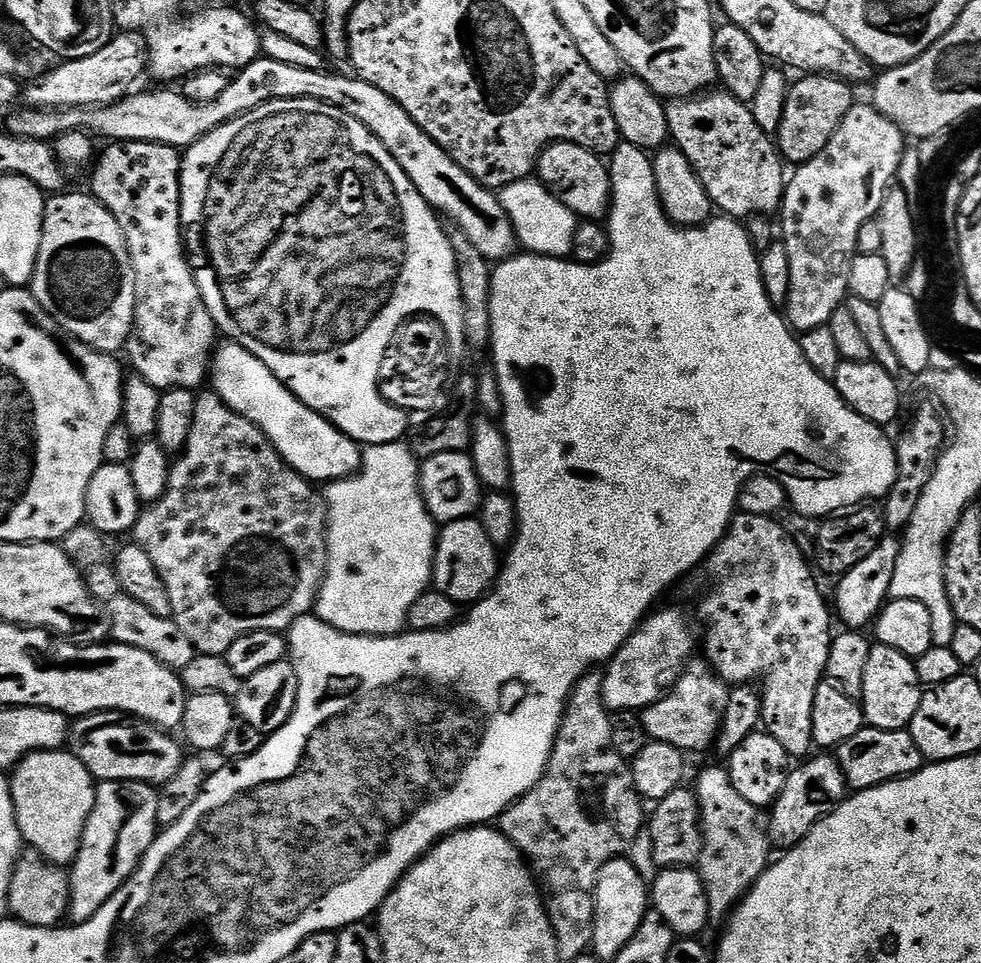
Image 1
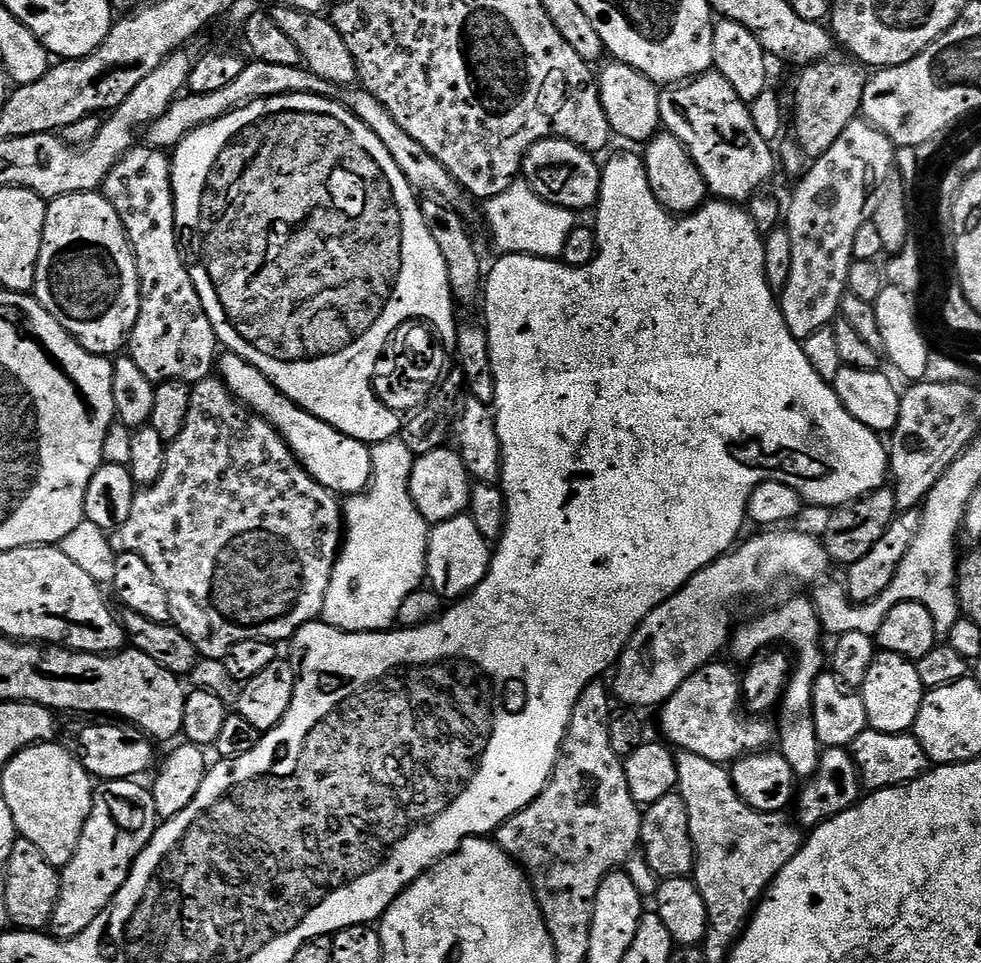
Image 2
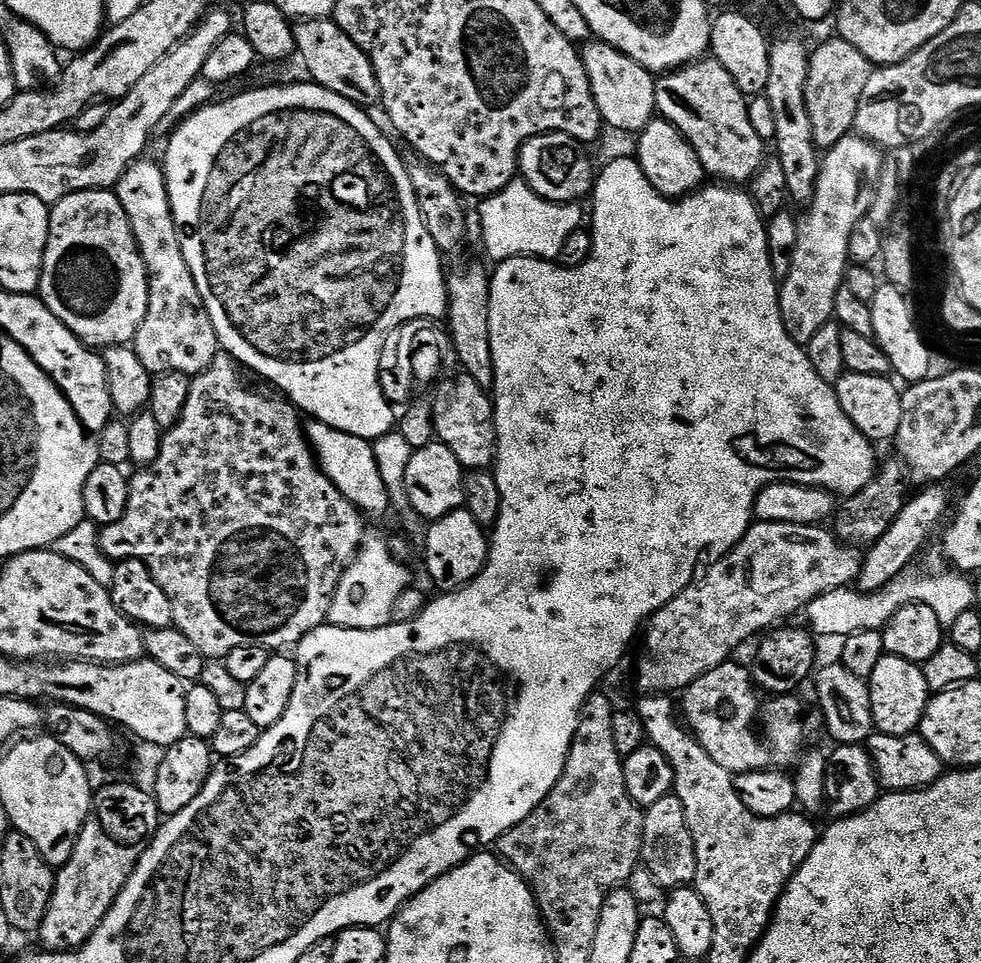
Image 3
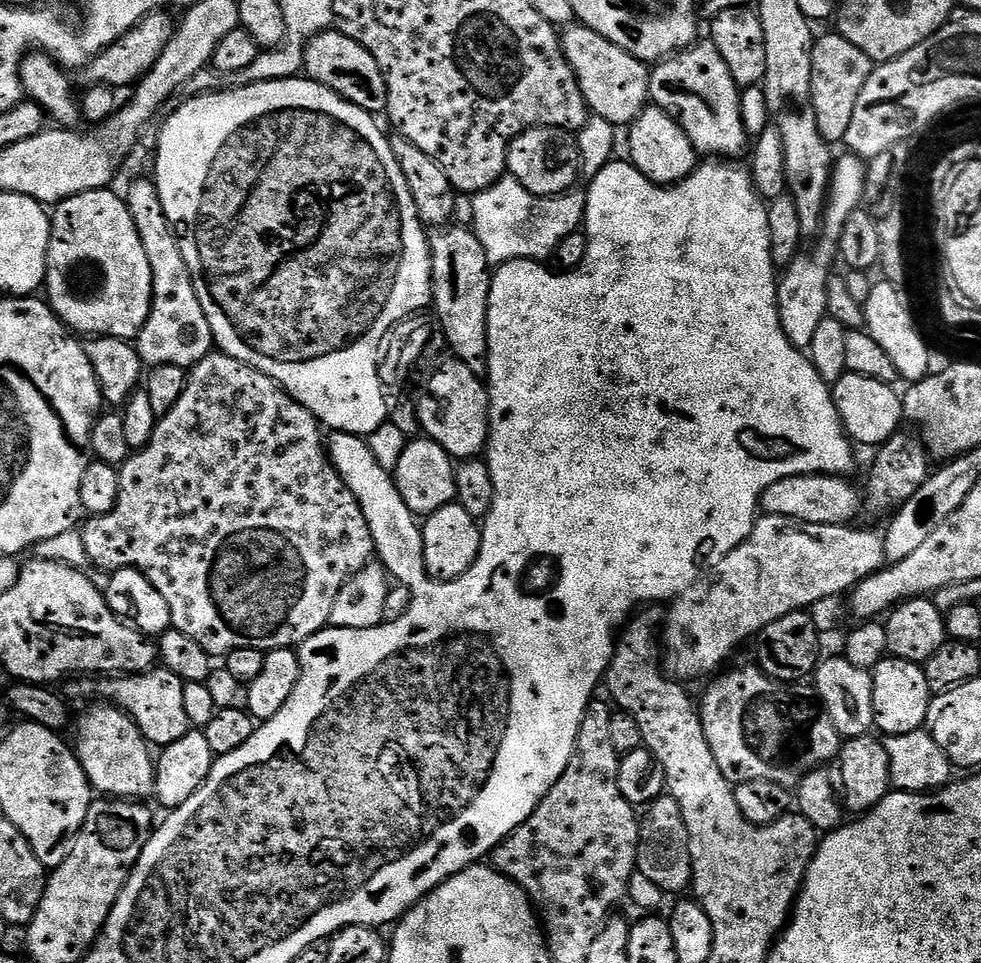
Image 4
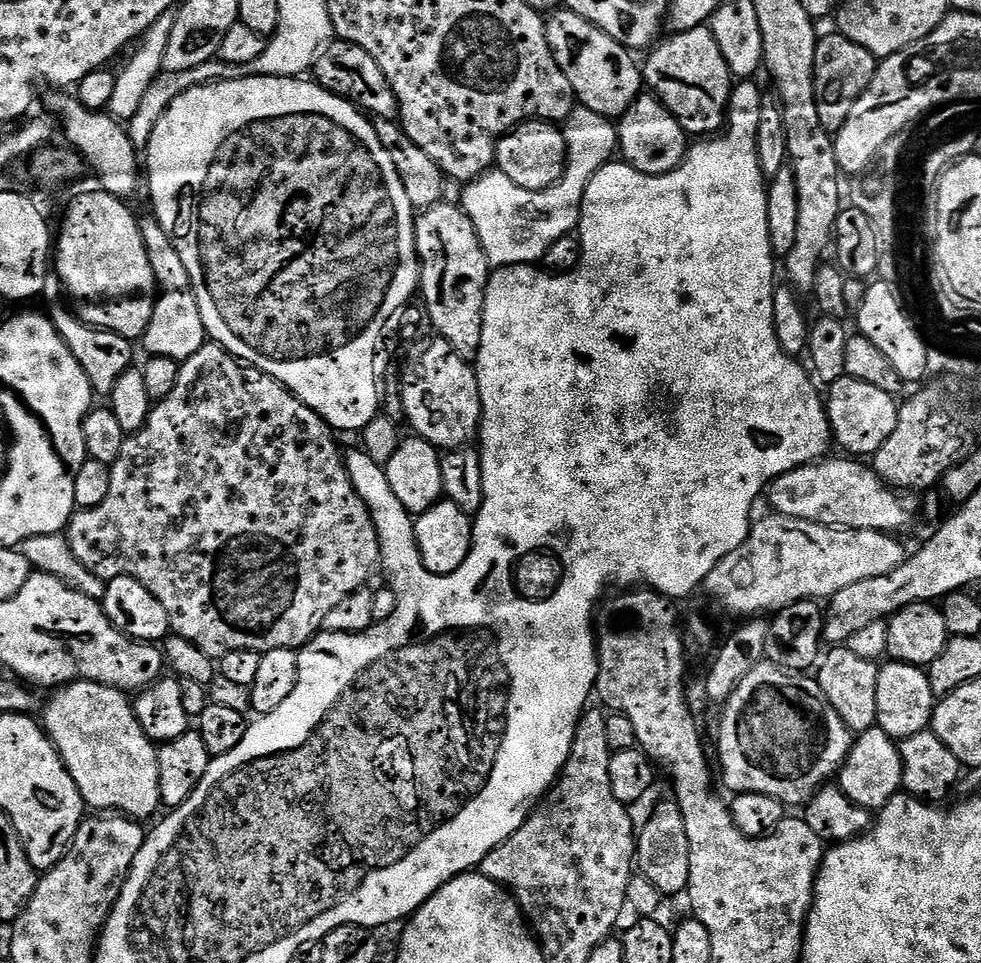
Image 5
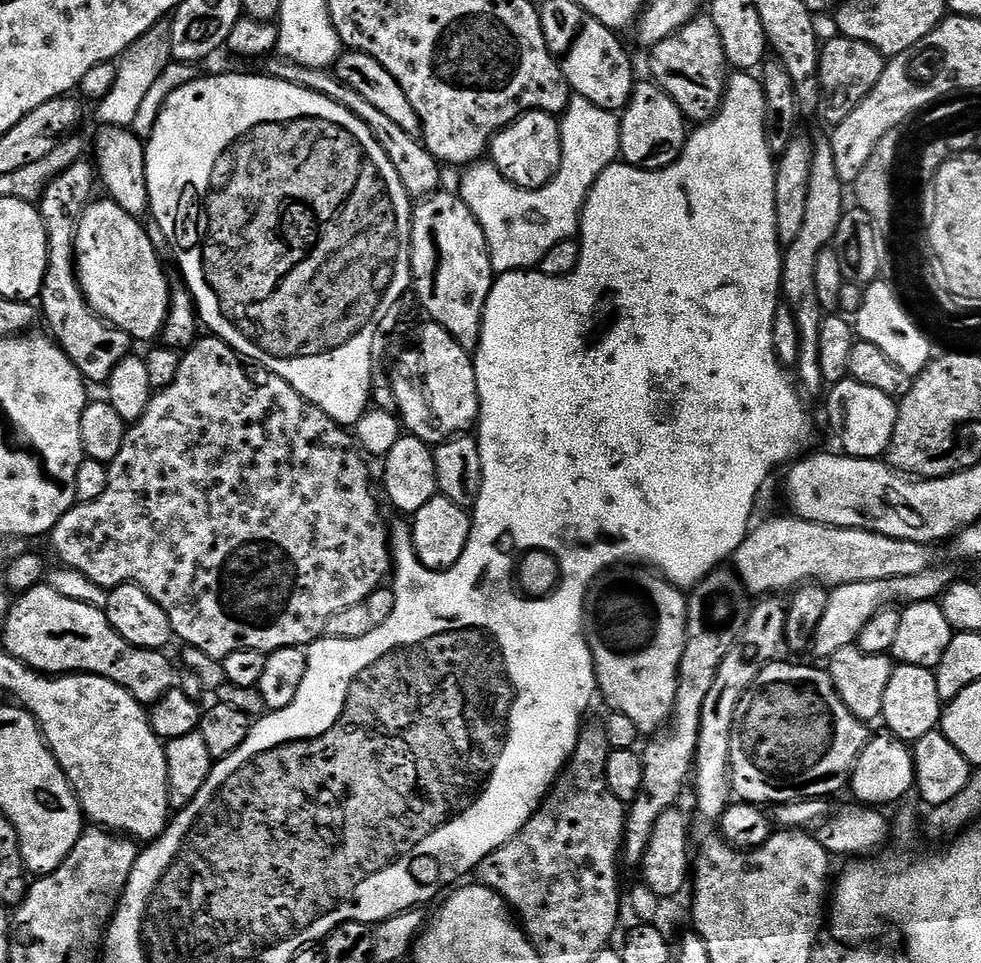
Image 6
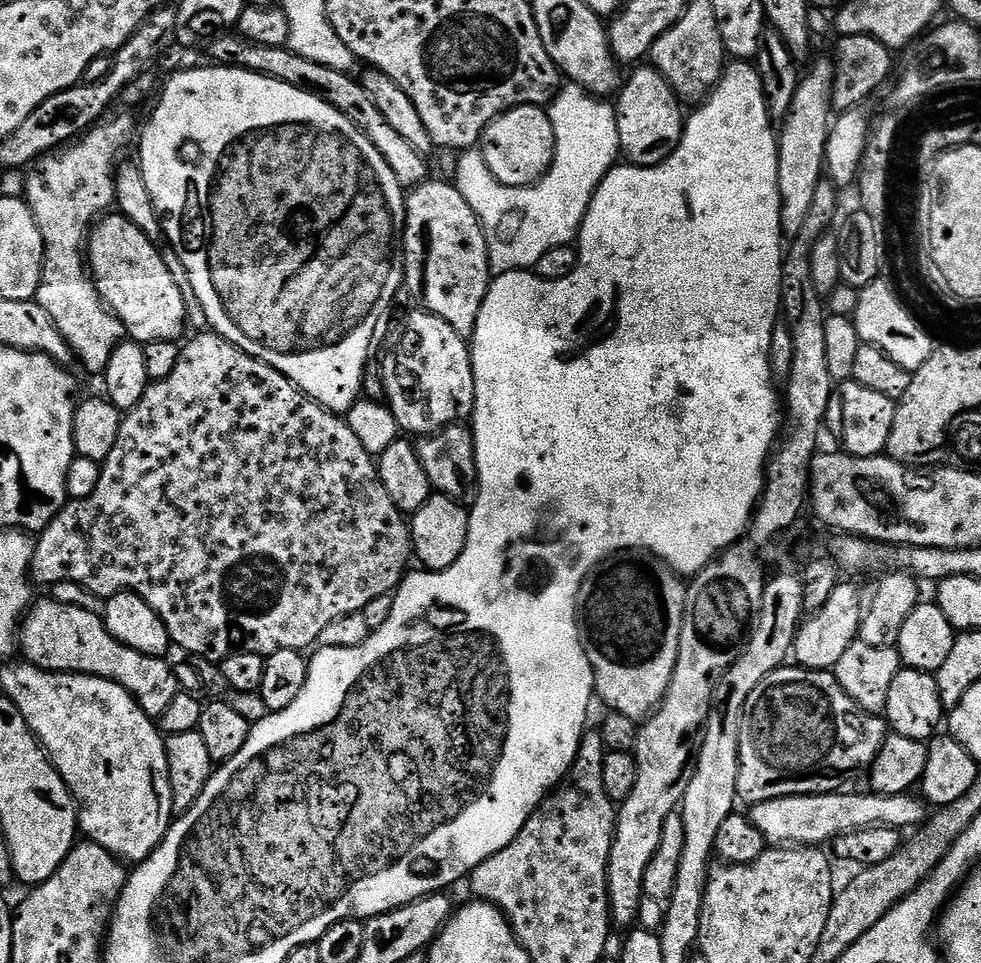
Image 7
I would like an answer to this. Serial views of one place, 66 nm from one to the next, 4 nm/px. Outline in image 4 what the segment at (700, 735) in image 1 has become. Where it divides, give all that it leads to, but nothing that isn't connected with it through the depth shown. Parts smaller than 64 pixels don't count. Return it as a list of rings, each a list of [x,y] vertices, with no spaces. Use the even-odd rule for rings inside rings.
[[[751,667],[741,672],[728,672],[725,676],[717,675],[711,681],[713,684],[705,690],[704,697],[699,697],[698,707],[706,742],[710,742],[710,750],[714,750],[718,770],[722,770],[722,774],[726,774],[734,786],[746,782],[774,782],[783,788],[795,789],[806,778],[806,774],[831,765],[842,747],[842,737],[815,687],[804,682],[779,684],[777,680],[771,680],[760,667]]]

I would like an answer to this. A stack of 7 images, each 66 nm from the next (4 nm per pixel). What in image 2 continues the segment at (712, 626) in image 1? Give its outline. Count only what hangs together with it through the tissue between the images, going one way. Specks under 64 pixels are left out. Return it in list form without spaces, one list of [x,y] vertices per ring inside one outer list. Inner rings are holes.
[[[807,595],[796,596],[793,600],[788,600],[785,604],[780,604],[777,608],[762,613],[757,620],[752,620],[749,624],[744,624],[739,628],[740,625],[730,636],[730,653],[732,652],[733,661],[751,662],[761,652],[773,646],[787,646],[794,653],[792,676],[788,679],[788,685],[778,704],[778,713],[780,712],[778,751],[786,758],[786,762],[790,762],[790,770],[794,770],[797,778],[812,776],[820,769],[822,751],[812,717],[812,695],[814,694],[814,682],[826,668],[826,652],[820,649],[822,629],[815,606]]]

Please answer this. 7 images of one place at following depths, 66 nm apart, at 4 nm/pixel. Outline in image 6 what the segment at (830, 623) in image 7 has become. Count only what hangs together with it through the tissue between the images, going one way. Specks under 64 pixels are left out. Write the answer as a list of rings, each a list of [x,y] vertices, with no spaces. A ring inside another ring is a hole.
[[[937,566],[926,569],[922,574],[910,574],[908,578],[875,580],[874,582],[854,582],[853,584],[843,584],[842,586],[831,589],[828,593],[825,613],[822,614],[822,620],[818,623],[818,628],[811,640],[811,651],[816,651],[818,655],[824,656],[823,658],[830,658],[834,654],[838,654],[838,650],[853,647],[859,641],[866,622],[870,622],[870,618],[874,614],[881,612],[884,608],[917,604],[923,600],[936,600],[950,583],[950,577],[942,569],[943,567]]]

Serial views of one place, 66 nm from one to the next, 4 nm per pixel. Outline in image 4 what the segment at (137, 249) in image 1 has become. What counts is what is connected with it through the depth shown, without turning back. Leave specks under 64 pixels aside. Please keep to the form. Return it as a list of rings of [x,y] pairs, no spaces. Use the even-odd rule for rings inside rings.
[[[151,179],[134,181],[128,188],[126,203],[134,218],[138,238],[142,238],[146,258],[150,258],[152,275],[152,309],[134,347],[145,365],[152,368],[182,366],[190,370],[213,351],[214,341],[206,310],[202,310],[202,302],[198,302],[198,290],[194,290],[192,285],[186,258],[182,258],[180,242],[172,233],[166,210],[162,210],[162,198]]]

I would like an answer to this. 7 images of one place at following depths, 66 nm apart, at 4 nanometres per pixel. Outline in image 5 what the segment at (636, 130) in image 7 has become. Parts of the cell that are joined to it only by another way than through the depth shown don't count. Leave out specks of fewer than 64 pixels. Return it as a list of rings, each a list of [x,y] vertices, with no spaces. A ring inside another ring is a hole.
[[[641,94],[630,110],[618,120],[618,152],[623,163],[647,176],[661,176],[683,164],[690,147],[684,127],[666,110],[662,101],[651,94]]]

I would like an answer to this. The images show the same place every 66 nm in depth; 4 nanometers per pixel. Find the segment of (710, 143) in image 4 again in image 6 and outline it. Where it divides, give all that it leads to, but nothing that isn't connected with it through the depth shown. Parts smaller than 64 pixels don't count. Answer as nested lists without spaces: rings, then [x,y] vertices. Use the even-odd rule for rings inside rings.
[[[711,15],[697,16],[689,24],[682,26],[682,30],[658,42],[658,46],[651,48],[649,56],[652,56],[648,60],[648,68],[652,71],[651,79],[666,94],[670,94],[670,98],[674,98],[685,121],[699,126],[715,116],[724,103],[726,77],[729,75],[730,65],[724,57],[722,38],[718,38],[718,30]]]

